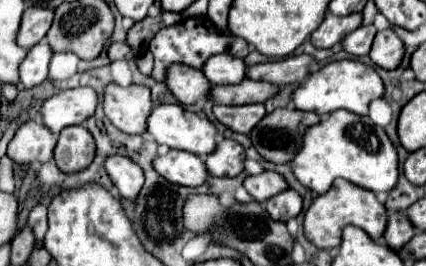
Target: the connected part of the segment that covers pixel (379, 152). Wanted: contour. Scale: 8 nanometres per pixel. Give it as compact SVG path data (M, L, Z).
M341 109L323 117L321 123L307 129L303 147L293 159L293 173L305 187L315 193L327 193L337 177L347 179L373 193L389 193L395 189L399 179L399 155L383 127L375 125L373 135L373 121L369 117Z

